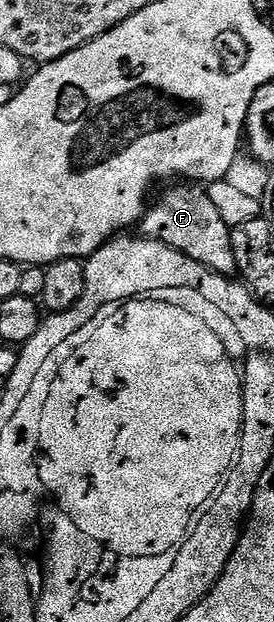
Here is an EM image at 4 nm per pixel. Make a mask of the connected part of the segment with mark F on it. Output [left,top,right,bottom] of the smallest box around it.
[141,185,239,276]

